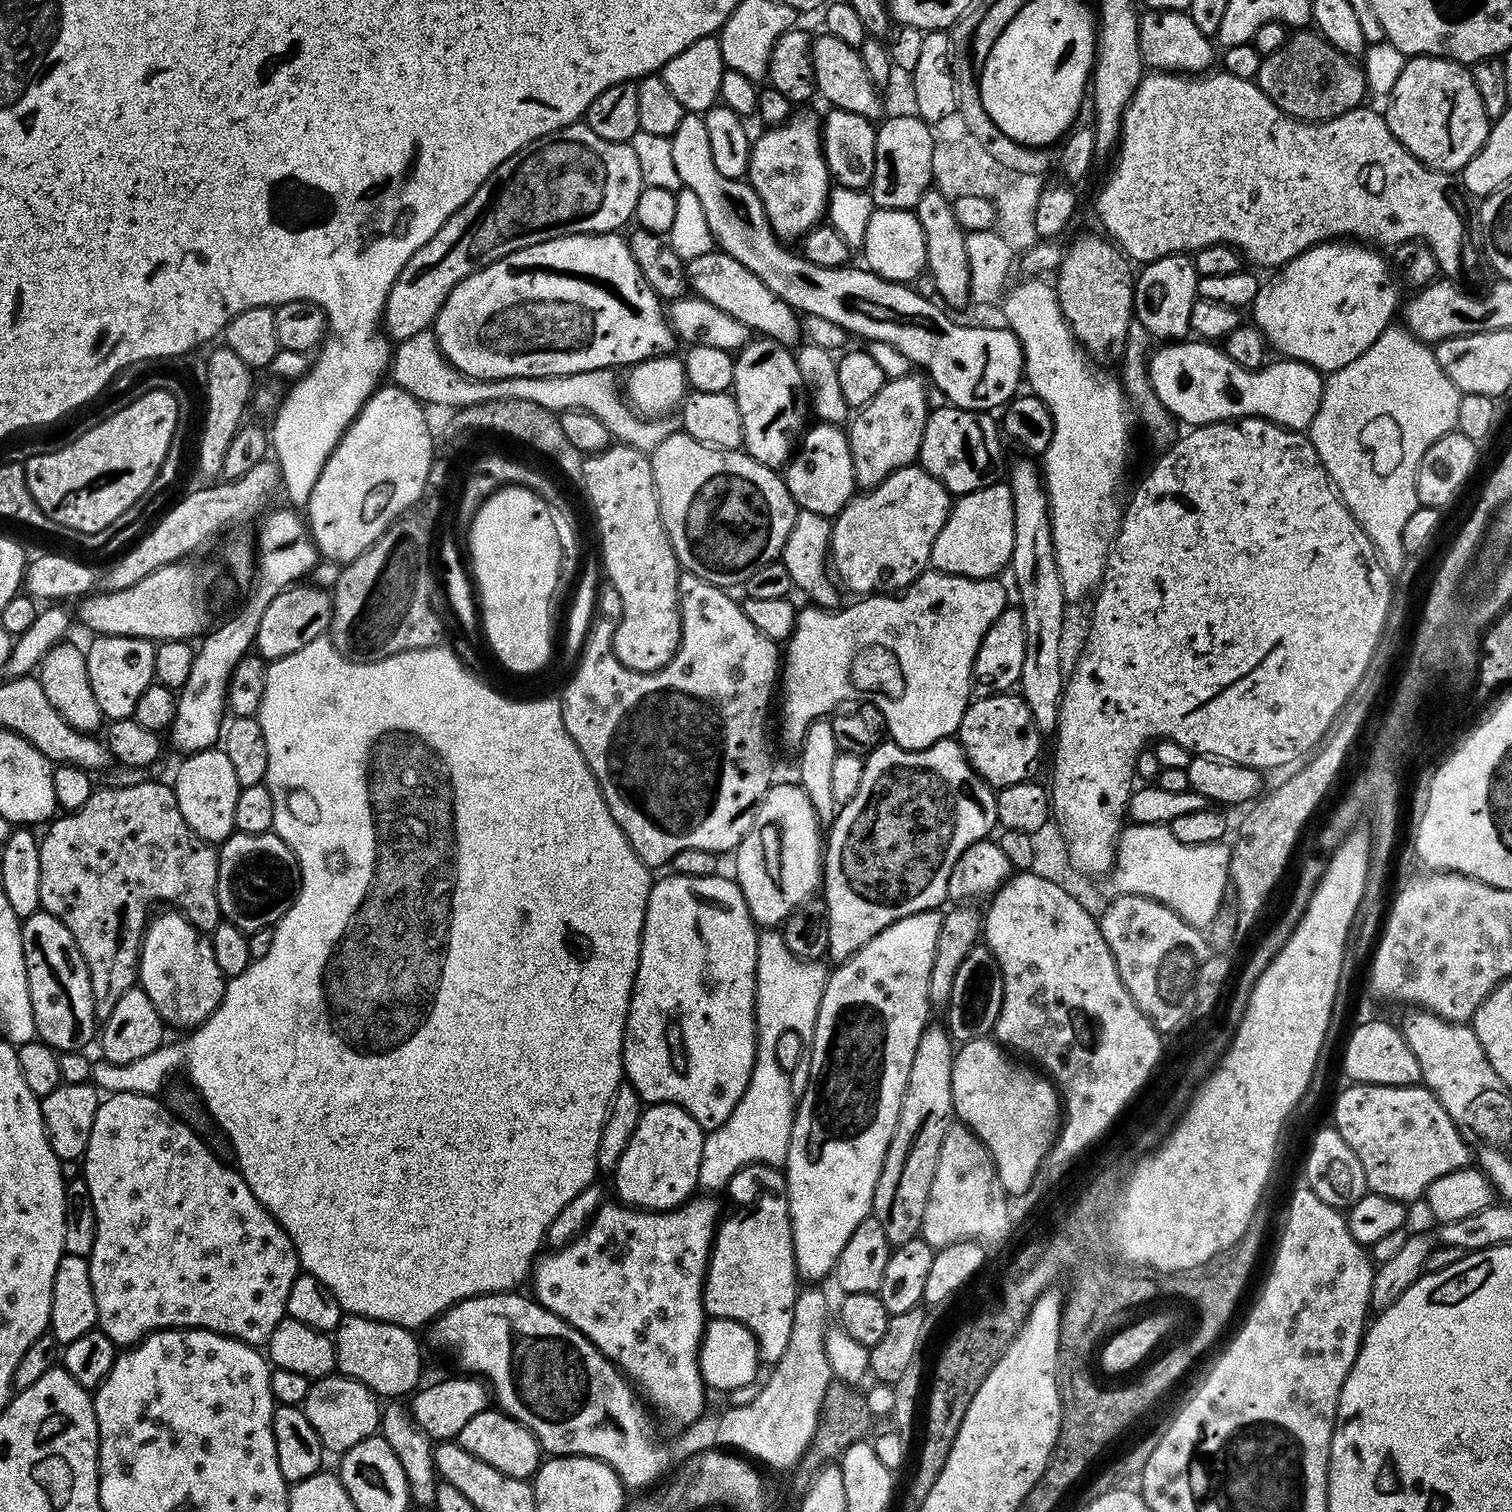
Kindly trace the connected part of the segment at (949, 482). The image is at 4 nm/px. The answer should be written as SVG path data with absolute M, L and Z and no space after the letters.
M955 406L933 407L928 413L926 430L918 457L919 467L938 478L953 497L959 498L993 483L1000 472L1000 440L1002 432L995 415L971 412Z

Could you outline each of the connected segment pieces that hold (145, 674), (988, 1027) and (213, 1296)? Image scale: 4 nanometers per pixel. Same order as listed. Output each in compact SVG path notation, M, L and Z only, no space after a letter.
M96 636L92 645L86 648L86 670L88 671L88 681L90 690L94 690L94 699L98 701L98 706L102 710L105 721L126 720L136 715L138 698L146 690L146 686L154 683L154 654L156 644L151 640L143 640L137 636Z
M977 946L966 954L958 974L954 974L954 986L946 1005L946 1027L953 1041L978 1040L987 1037L996 1027L998 1010L1002 1006L1004 983L998 962L987 946Z
M114 1092L101 1099L94 1114L94 1126L90 1130L90 1146L86 1146L82 1161L82 1179L90 1190L90 1202L96 1211L96 1237L94 1250L88 1255L90 1283L94 1285L94 1303L98 1305L96 1323L99 1331L106 1334L118 1346L139 1344L152 1332L163 1328L205 1328L207 1332L217 1332L242 1340L253 1346L267 1345L270 1334L286 1316L286 1298L290 1298L290 1286L294 1278L301 1275L300 1259L294 1250L294 1242L282 1230L278 1221L254 1198L250 1186L235 1167L223 1164L206 1145L200 1141L201 1133L189 1124L179 1120L156 1096L143 1096L137 1092Z

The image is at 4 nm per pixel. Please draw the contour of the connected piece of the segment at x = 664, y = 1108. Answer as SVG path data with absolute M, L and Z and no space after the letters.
M677 1104L647 1105L641 1111L638 1126L634 1126L634 1134L614 1169L619 1203L626 1204L629 1208L643 1208L645 1212L669 1212L672 1208L687 1204L700 1182L705 1135L705 1129L700 1128L698 1122L694 1122L694 1118L690 1118L690 1114Z

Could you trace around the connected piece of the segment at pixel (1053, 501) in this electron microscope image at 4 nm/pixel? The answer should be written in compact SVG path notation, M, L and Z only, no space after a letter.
M1024 282L1028 284L1016 284L1012 288L1012 296L1008 297L1004 302L1004 320L1009 332L1013 332L1020 339L1020 349L1024 351L1024 376L1026 384L1029 384L1031 395L1037 396L1050 410L1052 421L1054 422L1054 434L1050 446L1042 454L1042 483L1048 498L1048 513L1052 516L1052 541L1054 542L1054 554L1058 562L1058 574L1062 578L1062 590L1064 591L1064 599L1068 602L1080 602L1080 599L1091 593L1093 589L1099 585L1100 577L1104 575L1104 562L1108 559L1108 550L1112 547L1112 541L1116 539L1116 534L1120 526L1120 518L1122 515L1122 496L1120 500L1120 491L1124 488L1124 471L1128 468L1128 443L1132 440L1132 432L1128 429L1128 412L1130 414L1130 404L1126 399L1125 391L1121 381L1114 375L1107 376L1107 371L1097 369L1090 363L1089 357L1086 355L1080 343L1074 338L1074 334L1070 330L1070 326L1066 322L1066 318L1060 309L1060 303L1056 301L1056 290L1051 283L1040 284L1044 282Z

